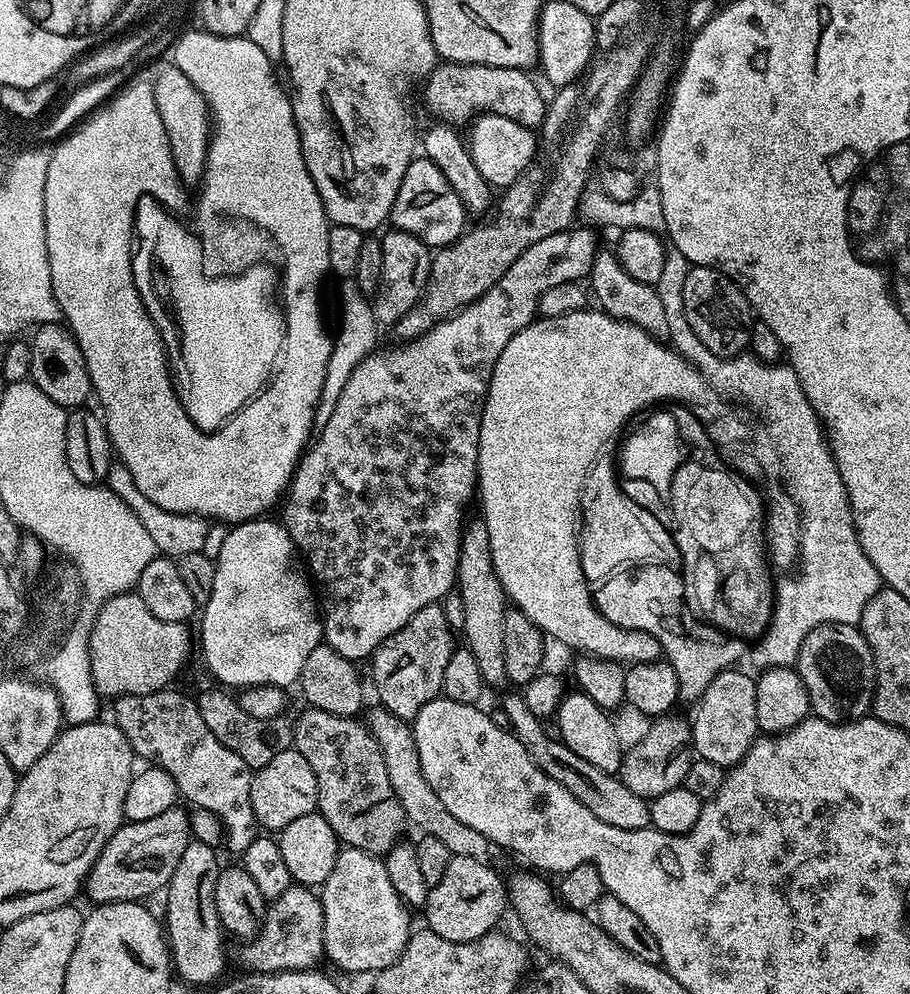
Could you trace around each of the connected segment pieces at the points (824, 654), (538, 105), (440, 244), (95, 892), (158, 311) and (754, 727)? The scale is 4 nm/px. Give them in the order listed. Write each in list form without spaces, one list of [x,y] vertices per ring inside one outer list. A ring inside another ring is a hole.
[[[823,624],[806,638],[794,665],[806,686],[808,707],[817,720],[846,724],[849,720],[865,719],[876,699],[876,667],[874,654],[854,624]]]
[[[440,62],[423,85],[424,100],[437,121],[453,126],[467,125],[486,112],[505,116],[519,124],[539,126],[544,123],[548,109],[546,96],[528,76],[531,75],[523,68]]]
[[[414,158],[406,170],[406,178],[402,178],[402,186],[398,186],[398,198],[394,198],[390,217],[391,227],[398,232],[414,234],[414,238],[418,238],[428,245],[429,249],[439,250],[448,244],[453,244],[464,235],[466,231],[464,219],[466,219],[464,203],[454,192],[454,186],[450,186],[450,182],[446,182],[446,174],[442,174],[442,170],[438,170],[438,166],[434,162],[430,162],[426,158]]]
[[[177,806],[158,814],[155,818],[146,818],[146,822],[134,824],[125,822],[112,835],[110,842],[102,846],[102,854],[94,862],[94,866],[88,871],[88,879],[83,884],[83,891],[87,894],[93,905],[110,904],[114,900],[147,901],[147,896],[152,896],[156,891],[167,889],[174,870],[178,870],[178,862],[186,851],[186,846],[192,840],[192,822],[187,811]]]
[[[143,199],[140,204],[136,205],[136,219],[134,221],[135,231],[138,233],[138,254],[132,258],[132,273],[134,274],[134,282],[140,291],[142,302],[146,306],[146,310],[150,314],[150,318],[158,326],[160,337],[164,343],[164,352],[168,355],[168,370],[172,373],[172,385],[176,388],[178,398],[182,402],[182,406],[186,410],[186,414],[195,424],[204,432],[215,432],[216,429],[223,426],[231,416],[242,411],[244,407],[251,402],[258,393],[263,392],[268,381],[274,375],[274,369],[278,364],[278,357],[281,355],[283,344],[286,340],[286,325],[282,315],[281,305],[272,307],[271,289],[272,276],[271,272],[264,269],[256,269],[254,272],[248,273],[243,279],[228,280],[224,283],[209,283],[200,276],[200,252],[197,251],[196,244],[192,244],[192,240],[188,240],[188,236],[184,232],[180,232],[180,224],[172,223],[161,212],[156,204],[150,199]]]
[[[733,666],[718,674],[710,686],[702,694],[695,705],[696,717],[691,717],[692,730],[691,747],[696,748],[695,755],[701,760],[709,760],[725,770],[733,768],[742,759],[758,739],[758,698],[756,697],[756,682],[750,675],[739,672],[739,667]]]

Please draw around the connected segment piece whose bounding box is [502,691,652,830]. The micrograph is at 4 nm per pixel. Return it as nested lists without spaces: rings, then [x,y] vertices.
[[[519,691],[512,692],[505,700],[502,700],[502,707],[506,710],[506,718],[510,718],[511,733],[526,746],[526,754],[539,766],[543,772],[550,774],[554,782],[562,782],[594,818],[602,818],[606,826],[618,826],[618,830],[642,830],[651,825],[650,810],[648,809],[649,801],[643,796],[634,794],[621,782],[619,775],[609,774],[598,770],[598,766],[590,766],[590,762],[578,758],[574,750],[565,746],[564,741],[550,738],[544,729],[545,721],[539,716],[530,714],[526,706],[523,695]]]

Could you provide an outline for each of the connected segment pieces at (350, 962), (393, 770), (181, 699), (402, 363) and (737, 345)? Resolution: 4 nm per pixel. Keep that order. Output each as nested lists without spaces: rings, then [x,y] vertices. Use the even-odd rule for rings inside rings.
[[[357,848],[341,849],[330,877],[320,886],[324,955],[346,972],[379,972],[401,957],[412,933],[411,909],[391,885],[381,857]]]
[[[375,706],[367,709],[366,723],[372,736],[378,742],[382,754],[386,758],[386,766],[390,770],[390,784],[394,786],[394,792],[400,802],[406,817],[407,823],[412,824],[426,836],[438,838],[450,850],[453,856],[462,858],[474,858],[483,864],[492,864],[492,852],[494,846],[478,830],[473,830],[471,826],[466,826],[446,810],[446,805],[442,803],[442,798],[434,794],[434,789],[430,782],[426,782],[426,774],[422,774],[422,766],[418,762],[418,746],[412,737],[412,729],[403,720],[399,720],[394,714],[390,714],[384,707]]]
[[[172,691],[151,692],[145,696],[115,697],[116,716],[114,716],[114,722],[126,734],[133,753],[139,759],[141,756],[144,762],[166,770],[170,774],[170,778],[174,778],[177,793],[183,799],[185,796],[192,808],[210,810],[210,814],[218,817],[224,827],[223,847],[225,849],[228,847],[236,854],[242,854],[246,850],[246,846],[250,846],[250,842],[254,842],[254,838],[258,834],[254,806],[250,806],[253,769],[248,768],[246,762],[242,762],[242,758],[238,758],[238,754],[234,754],[234,750],[222,746],[222,742],[218,742],[218,738],[214,738],[214,734],[210,734],[206,722],[202,722],[202,714],[191,695],[189,697],[183,696],[180,692]]]
[[[576,226],[534,242],[516,259],[514,266],[510,266],[510,270],[506,270],[506,274],[502,274],[502,278],[498,278],[498,282],[494,282],[494,286],[490,286],[486,294],[482,294],[482,298],[478,298],[473,304],[468,304],[455,316],[441,320],[429,332],[421,334],[417,340],[401,343],[400,349],[388,348],[385,352],[377,350],[371,352],[362,362],[358,362],[342,394],[338,394],[338,402],[334,405],[334,414],[330,414],[330,422],[326,422],[326,426],[319,429],[314,443],[305,451],[300,463],[296,465],[296,474],[292,478],[290,491],[282,500],[282,508],[284,504],[282,523],[290,534],[290,538],[296,543],[296,551],[302,557],[311,579],[315,581],[318,588],[318,583],[320,583],[320,588],[324,591],[324,600],[322,596],[324,640],[331,648],[338,650],[342,658],[353,662],[367,661],[383,640],[390,638],[390,634],[402,630],[402,626],[406,626],[406,622],[410,622],[410,618],[414,618],[418,610],[431,604],[440,604],[444,596],[457,583],[460,533],[466,520],[464,511],[467,510],[471,500],[473,503],[478,492],[476,471],[478,470],[480,423],[484,413],[484,399],[492,377],[492,367],[494,362],[498,362],[498,354],[506,350],[506,342],[510,342],[510,338],[514,338],[518,330],[522,330],[527,324],[537,319],[538,305],[542,294],[546,294],[546,290],[554,290],[554,286],[562,286],[562,282],[583,281],[591,277],[594,258],[598,251],[596,236],[592,232],[595,231],[591,227]]]
[[[689,267],[686,286],[682,286],[682,306],[686,310],[686,322],[698,338],[719,356],[738,356],[749,347],[754,327],[754,313],[748,306],[748,299],[740,292],[740,287],[729,276],[724,276],[715,268]]]

